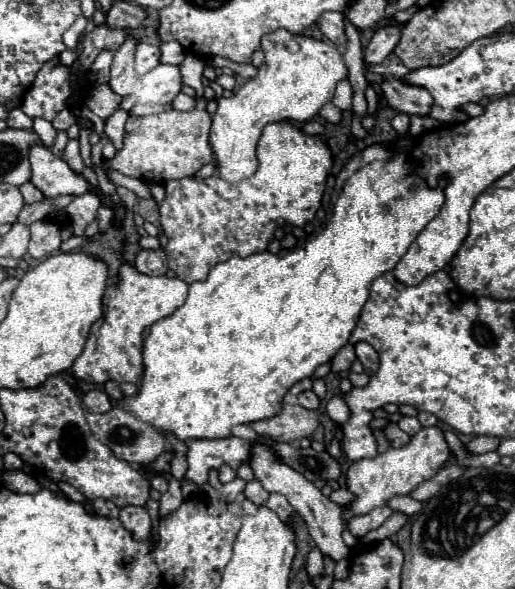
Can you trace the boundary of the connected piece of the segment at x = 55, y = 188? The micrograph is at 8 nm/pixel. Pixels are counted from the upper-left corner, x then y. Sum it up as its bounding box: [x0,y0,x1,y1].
[29,144,89,198]

